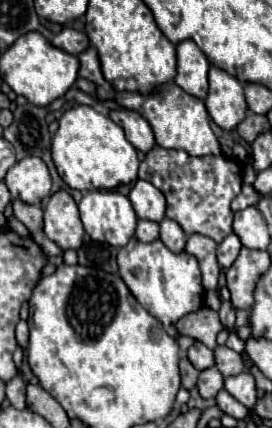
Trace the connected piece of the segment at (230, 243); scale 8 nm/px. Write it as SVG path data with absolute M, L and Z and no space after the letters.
M229 234L217 248L217 260L223 268L229 268L237 256L239 256L239 250L241 250L241 242L239 242L239 236L237 234Z

